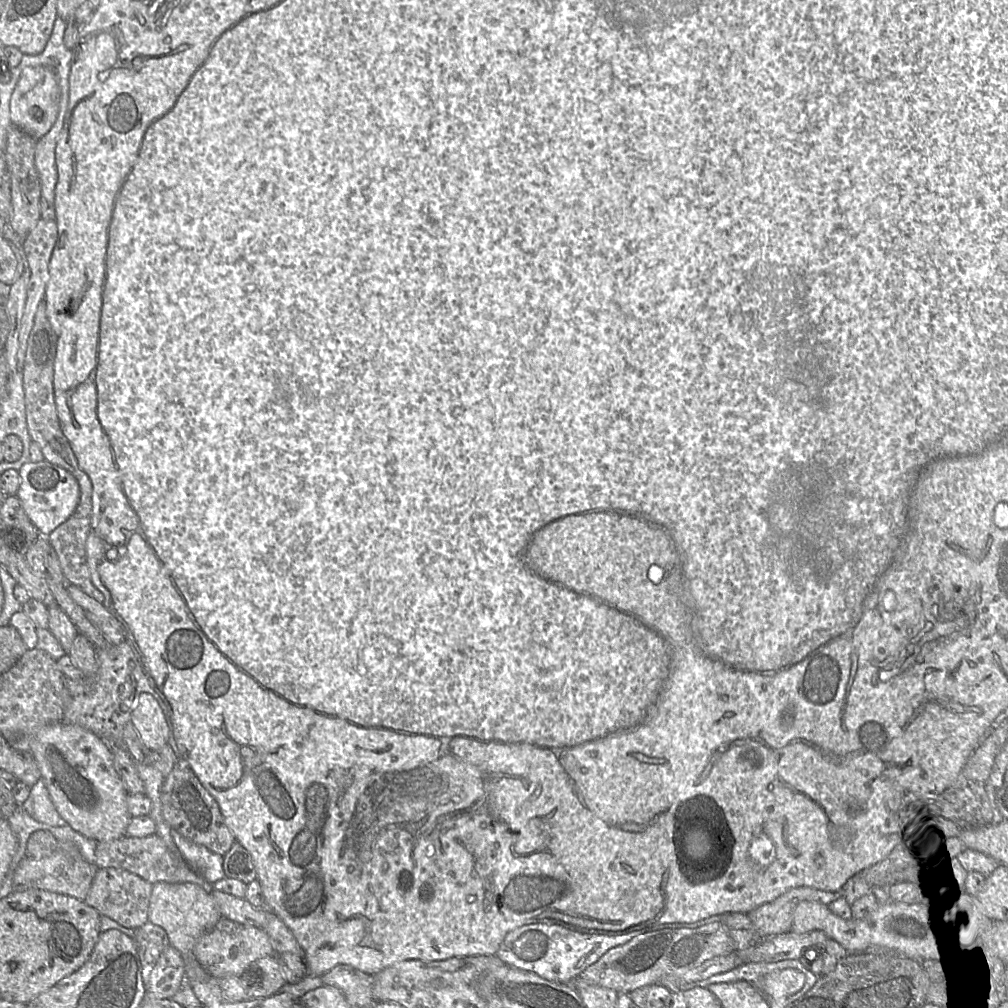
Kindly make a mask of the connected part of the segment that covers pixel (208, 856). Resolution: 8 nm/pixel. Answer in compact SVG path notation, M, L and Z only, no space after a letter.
M171 829L171 836L184 861L208 883L213 885L226 877L223 871L222 855L195 844L174 829Z

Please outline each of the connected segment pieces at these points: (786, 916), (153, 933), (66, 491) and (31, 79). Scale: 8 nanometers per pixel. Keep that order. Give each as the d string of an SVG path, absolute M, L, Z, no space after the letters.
M797 887L788 890L775 900L758 906L748 913L757 933L771 937L790 931L793 911L802 901L830 904L843 895L841 891L825 891L812 887Z
M149 921L141 927L135 929L137 933L137 941L135 941L135 949L140 960L142 978L147 986L149 980L149 972L152 970L164 951L168 946L168 937L165 930Z
M45 459L40 462L28 461L21 466L18 472L20 486L16 496L39 532L49 535L75 511L80 499L78 481L69 471Z
M47 66L25 67L10 98L10 118L16 127L36 140L45 135L54 124L60 101L60 88L56 74Z

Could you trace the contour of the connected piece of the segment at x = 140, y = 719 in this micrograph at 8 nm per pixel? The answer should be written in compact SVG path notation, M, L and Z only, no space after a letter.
M139 695L131 714L131 723L149 750L158 750L168 745L169 727L152 695Z

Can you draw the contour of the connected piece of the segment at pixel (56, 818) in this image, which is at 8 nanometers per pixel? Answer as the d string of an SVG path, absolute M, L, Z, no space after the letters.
M40 778L30 789L22 807L33 819L50 826L64 826L67 822L55 809L43 778Z

